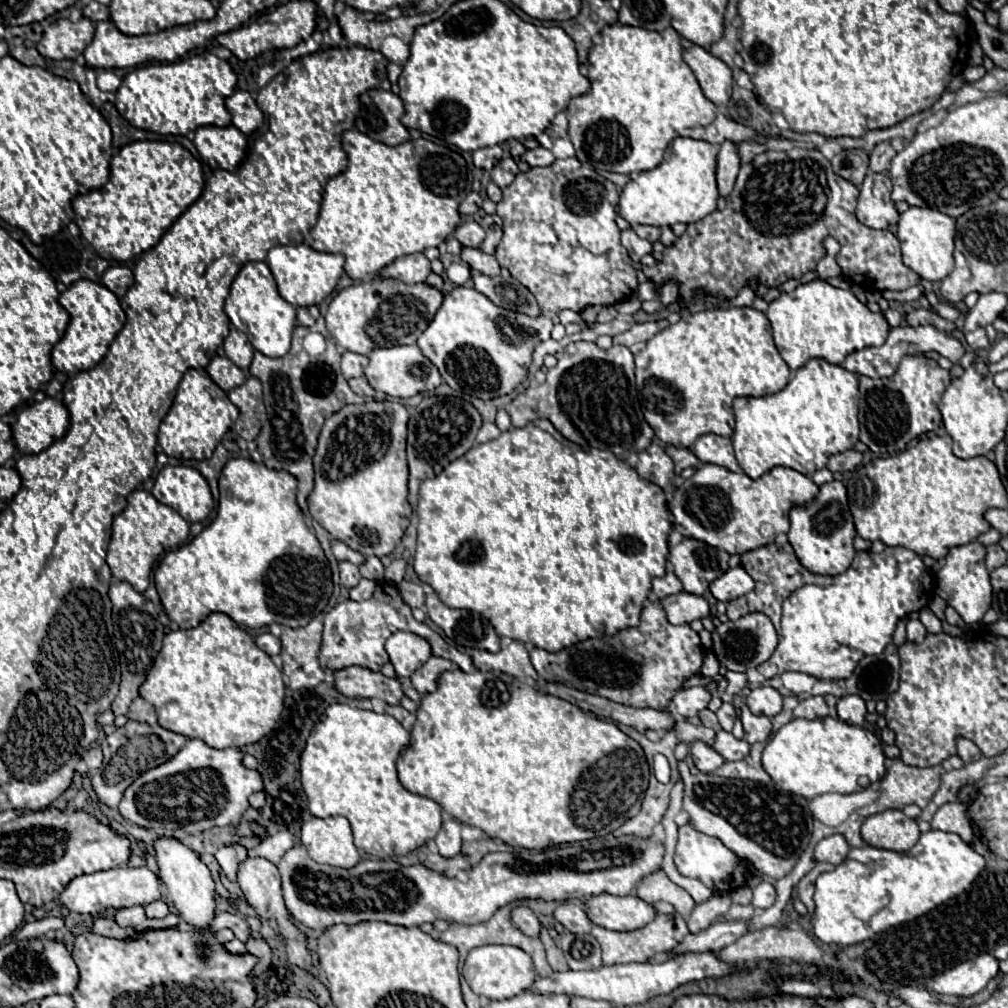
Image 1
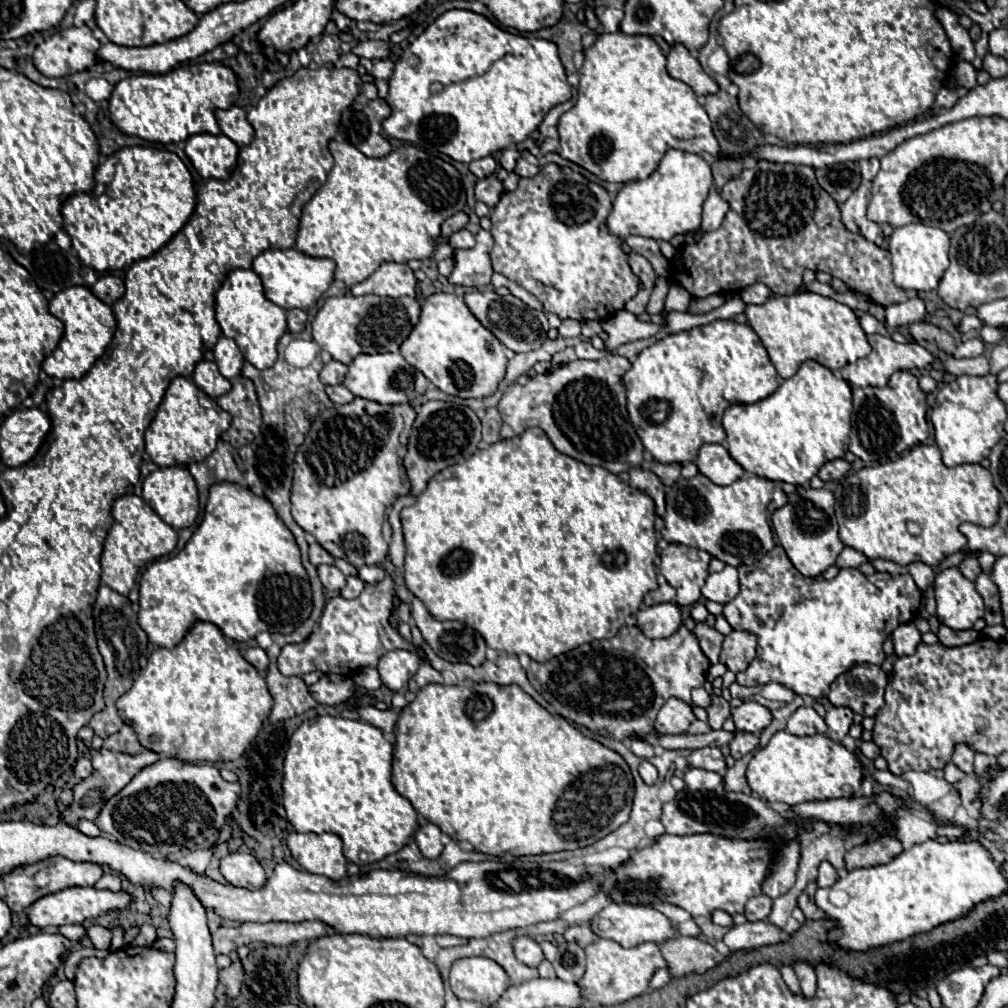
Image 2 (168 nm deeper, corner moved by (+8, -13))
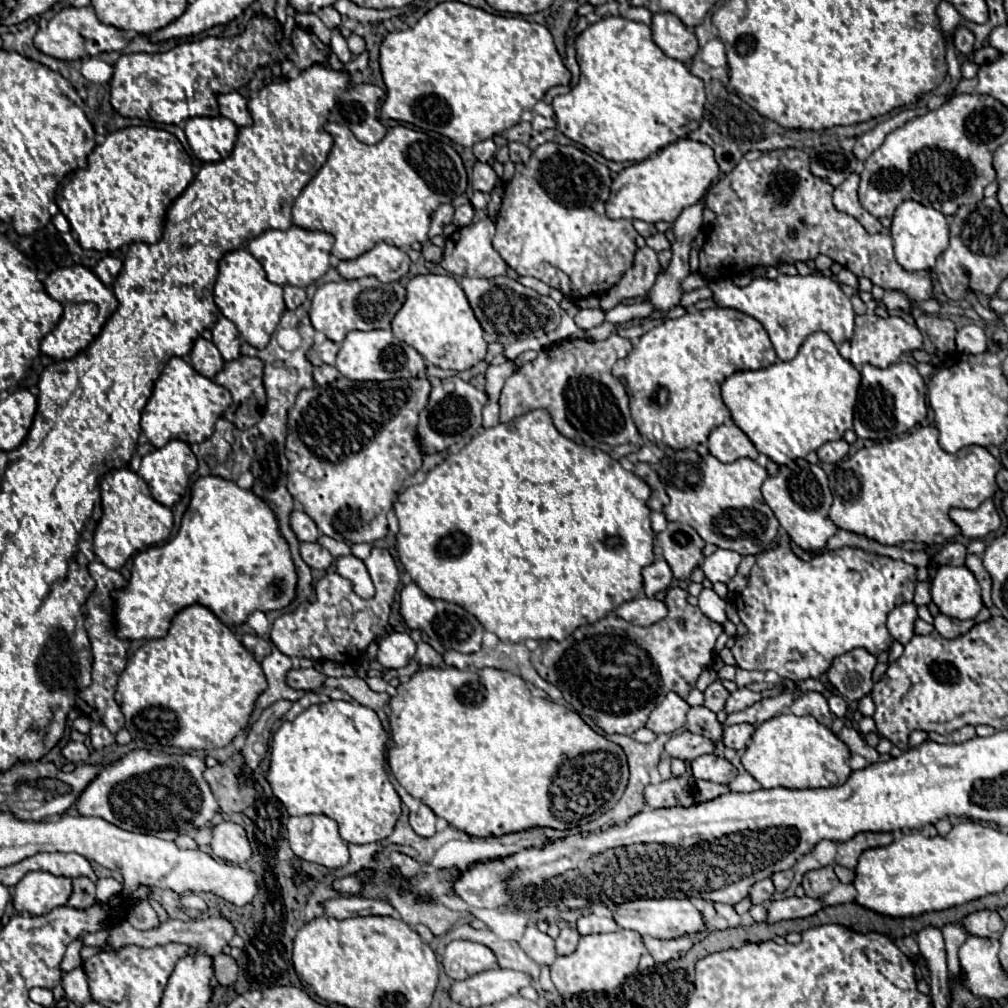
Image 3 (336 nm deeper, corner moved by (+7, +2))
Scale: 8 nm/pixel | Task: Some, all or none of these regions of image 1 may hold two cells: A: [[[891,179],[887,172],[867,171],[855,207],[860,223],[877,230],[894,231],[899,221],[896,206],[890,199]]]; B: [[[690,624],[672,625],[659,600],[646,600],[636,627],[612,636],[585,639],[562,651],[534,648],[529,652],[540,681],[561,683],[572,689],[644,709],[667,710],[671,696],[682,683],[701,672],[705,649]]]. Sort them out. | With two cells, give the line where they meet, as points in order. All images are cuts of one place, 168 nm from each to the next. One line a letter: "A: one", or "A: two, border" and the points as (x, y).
A: one
B: one

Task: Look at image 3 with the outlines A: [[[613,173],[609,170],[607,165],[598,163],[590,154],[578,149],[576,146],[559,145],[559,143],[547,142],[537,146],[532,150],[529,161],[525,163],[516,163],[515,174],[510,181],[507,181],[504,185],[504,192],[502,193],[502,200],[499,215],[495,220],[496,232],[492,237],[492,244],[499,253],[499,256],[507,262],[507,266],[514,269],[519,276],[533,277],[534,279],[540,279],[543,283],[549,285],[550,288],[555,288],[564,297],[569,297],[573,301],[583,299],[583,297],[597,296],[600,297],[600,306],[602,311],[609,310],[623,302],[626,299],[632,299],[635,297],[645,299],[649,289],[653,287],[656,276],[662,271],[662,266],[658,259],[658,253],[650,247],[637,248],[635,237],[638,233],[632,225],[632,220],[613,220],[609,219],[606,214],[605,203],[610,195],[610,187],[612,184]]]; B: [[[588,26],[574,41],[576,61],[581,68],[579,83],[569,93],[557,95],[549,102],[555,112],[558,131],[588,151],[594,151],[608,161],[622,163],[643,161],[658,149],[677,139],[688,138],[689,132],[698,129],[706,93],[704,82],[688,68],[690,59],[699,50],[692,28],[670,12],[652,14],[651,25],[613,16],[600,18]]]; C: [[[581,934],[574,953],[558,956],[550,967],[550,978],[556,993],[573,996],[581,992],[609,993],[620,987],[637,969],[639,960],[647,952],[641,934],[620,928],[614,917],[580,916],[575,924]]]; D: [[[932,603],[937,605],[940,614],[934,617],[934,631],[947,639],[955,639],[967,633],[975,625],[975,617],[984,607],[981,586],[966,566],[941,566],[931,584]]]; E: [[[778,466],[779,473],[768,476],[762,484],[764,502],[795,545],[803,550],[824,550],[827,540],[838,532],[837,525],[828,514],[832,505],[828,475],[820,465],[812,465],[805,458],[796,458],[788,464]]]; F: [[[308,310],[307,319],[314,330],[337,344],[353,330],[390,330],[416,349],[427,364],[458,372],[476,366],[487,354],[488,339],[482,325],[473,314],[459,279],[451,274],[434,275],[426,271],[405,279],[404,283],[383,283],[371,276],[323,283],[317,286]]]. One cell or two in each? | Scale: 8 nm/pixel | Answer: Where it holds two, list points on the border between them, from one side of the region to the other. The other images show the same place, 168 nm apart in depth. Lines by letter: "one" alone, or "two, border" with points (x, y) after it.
A: two, border (638, 248), (634, 252), (632, 263), (618, 282), (600, 297)
B: two, border (650, 25), (652, 40), (668, 56), (687, 64)
C: two, border (620, 929), (611, 932), (581, 935)
D: two, border (940, 614), (947, 614), (954, 618), (971, 618), (973, 620)
E: one
F: two, border (404, 283), (404, 301), (392, 317), (390, 329)

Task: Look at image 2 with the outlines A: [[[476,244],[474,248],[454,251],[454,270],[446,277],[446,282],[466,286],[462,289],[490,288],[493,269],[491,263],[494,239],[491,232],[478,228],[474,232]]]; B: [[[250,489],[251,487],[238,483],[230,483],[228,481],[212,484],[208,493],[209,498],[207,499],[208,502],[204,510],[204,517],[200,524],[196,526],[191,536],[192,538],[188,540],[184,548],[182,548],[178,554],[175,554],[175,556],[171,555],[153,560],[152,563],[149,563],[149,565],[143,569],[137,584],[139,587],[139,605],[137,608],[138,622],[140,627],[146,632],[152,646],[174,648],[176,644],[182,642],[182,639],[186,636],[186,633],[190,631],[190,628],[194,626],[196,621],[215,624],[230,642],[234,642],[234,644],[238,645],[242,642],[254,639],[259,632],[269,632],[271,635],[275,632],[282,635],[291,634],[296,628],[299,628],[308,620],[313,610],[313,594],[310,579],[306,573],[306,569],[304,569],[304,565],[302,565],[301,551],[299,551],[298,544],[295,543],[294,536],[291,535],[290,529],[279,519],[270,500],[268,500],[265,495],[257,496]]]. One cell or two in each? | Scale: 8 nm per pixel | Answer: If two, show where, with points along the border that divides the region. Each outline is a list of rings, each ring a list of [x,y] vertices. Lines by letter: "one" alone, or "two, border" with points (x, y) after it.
A: one
B: one

